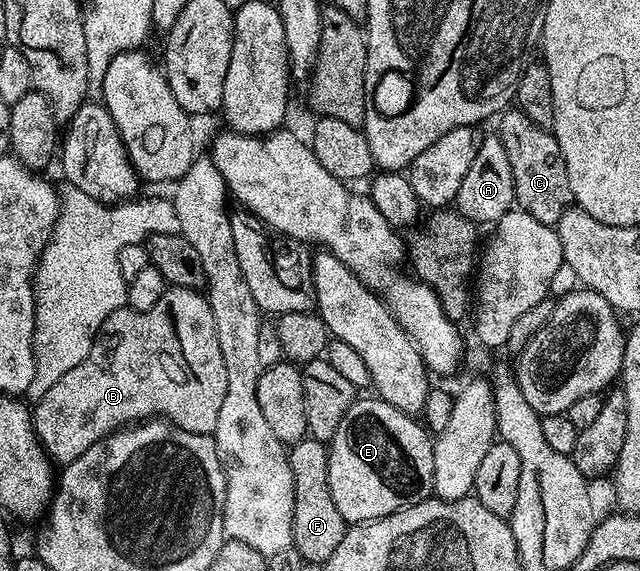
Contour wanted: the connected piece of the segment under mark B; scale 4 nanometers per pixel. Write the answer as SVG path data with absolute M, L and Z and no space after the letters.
M172 286L166 287L163 298L159 298L151 310L137 312L126 306L111 313L103 326L99 326L87 358L83 358L75 370L67 370L67 374L63 374L63 378L59 378L59 382L55 382L55 386L51 386L45 397L36 401L32 409L33 430L50 461L57 466L69 464L95 442L111 435L118 428L150 418L164 418L195 434L212 434L219 418L219 406L223 406L223 398L216 391L197 392L195 372L189 368L193 364L189 359L190 354L201 356L205 352L206 325L211 321L208 299L198 289Z

